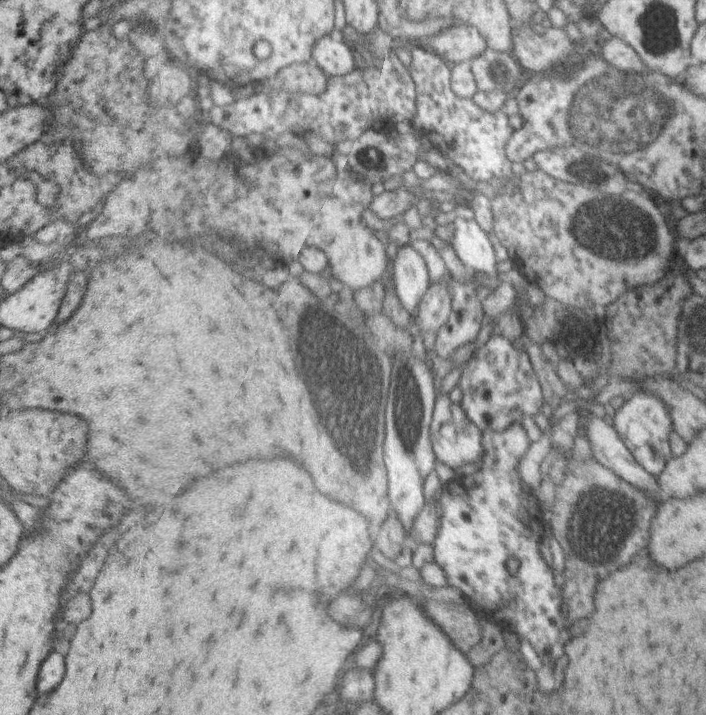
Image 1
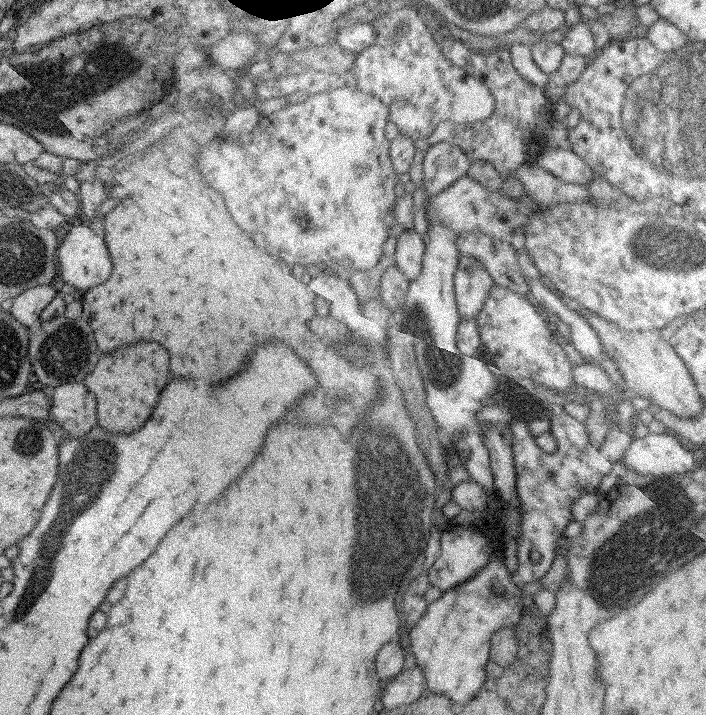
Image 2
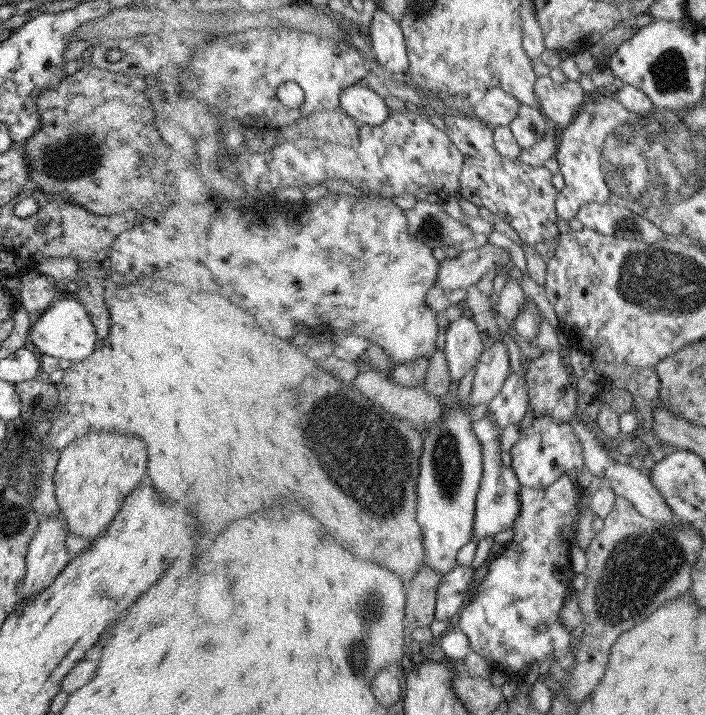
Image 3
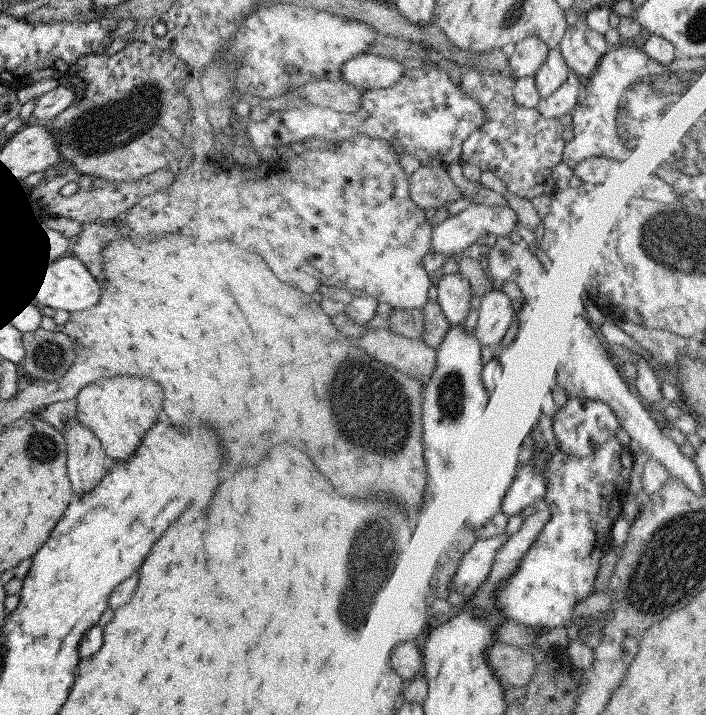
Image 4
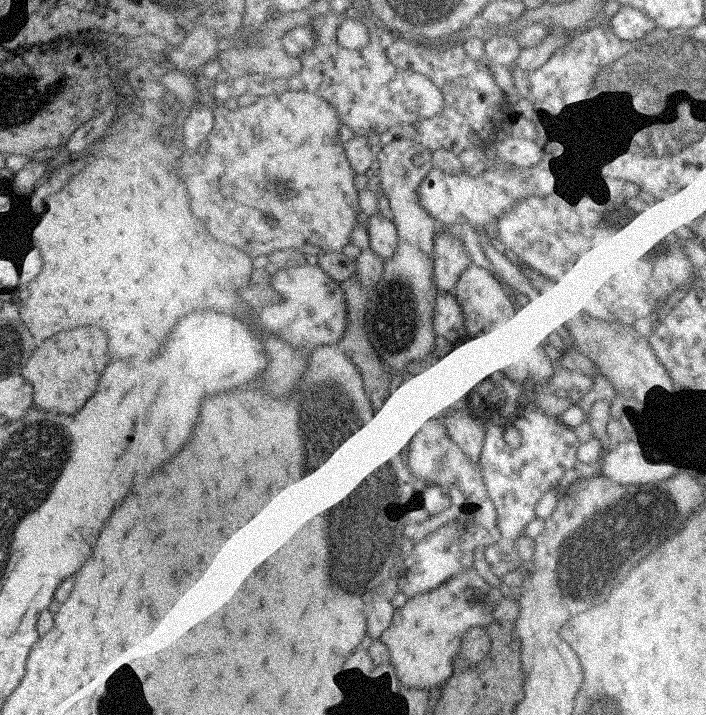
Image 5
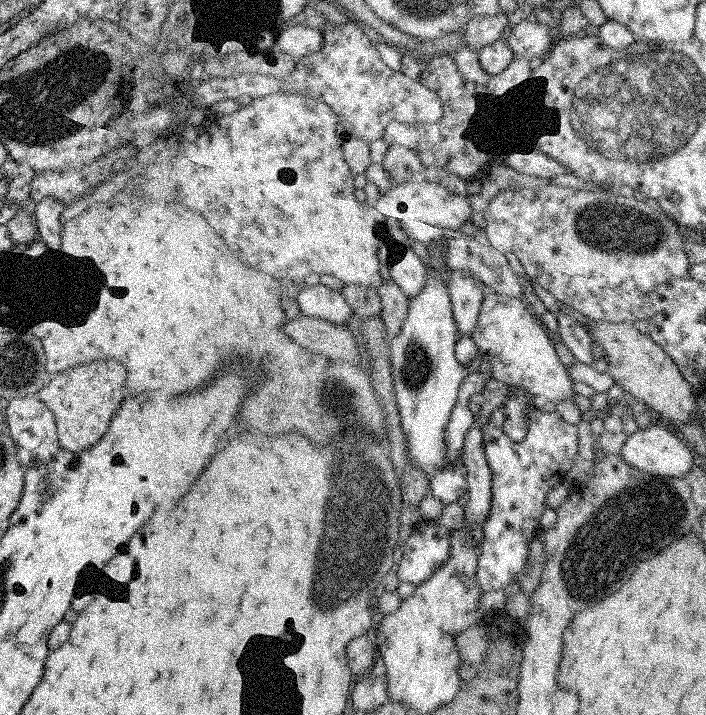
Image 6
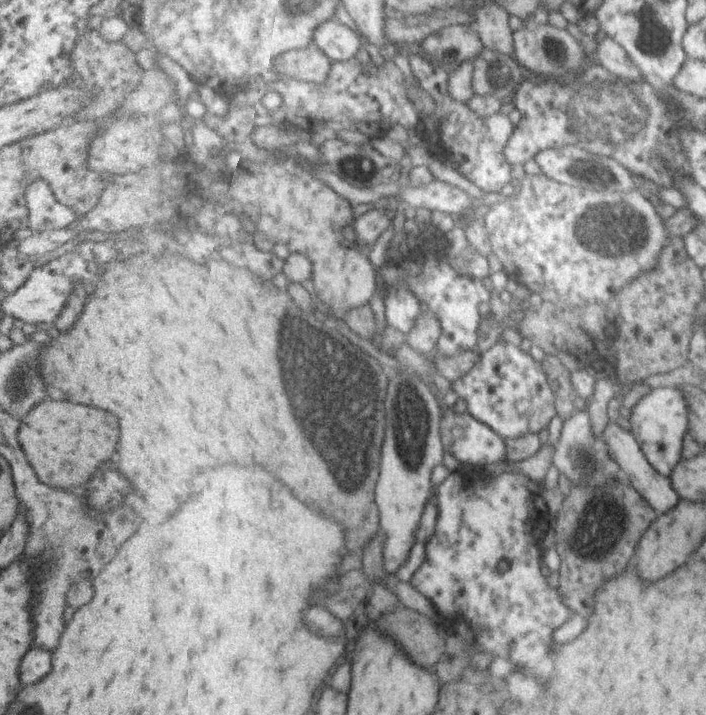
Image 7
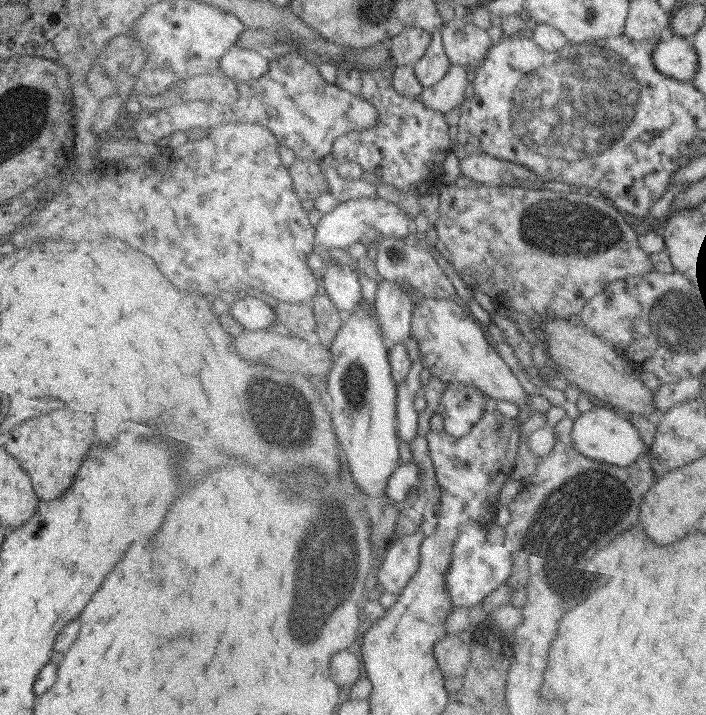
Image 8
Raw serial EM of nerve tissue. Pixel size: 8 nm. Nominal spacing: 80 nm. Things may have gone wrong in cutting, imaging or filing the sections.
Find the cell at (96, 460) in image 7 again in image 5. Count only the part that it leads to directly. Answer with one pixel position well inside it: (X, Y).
(63, 370)

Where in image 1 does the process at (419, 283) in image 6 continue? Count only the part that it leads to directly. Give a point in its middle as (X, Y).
(412, 277)

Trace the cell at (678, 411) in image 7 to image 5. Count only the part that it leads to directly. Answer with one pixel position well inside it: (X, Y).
(633, 463)

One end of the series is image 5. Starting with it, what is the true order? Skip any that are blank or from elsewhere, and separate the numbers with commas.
5, 2, 6, 8, 4, 3, 1, 7

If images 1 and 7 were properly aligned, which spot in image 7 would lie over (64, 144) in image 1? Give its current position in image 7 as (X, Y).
(53, 141)

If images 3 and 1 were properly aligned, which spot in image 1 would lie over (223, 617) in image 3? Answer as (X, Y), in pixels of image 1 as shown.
(183, 555)

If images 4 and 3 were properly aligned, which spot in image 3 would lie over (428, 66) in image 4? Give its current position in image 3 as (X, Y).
(405, 105)

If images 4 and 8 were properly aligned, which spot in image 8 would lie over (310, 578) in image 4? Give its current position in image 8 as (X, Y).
(257, 605)

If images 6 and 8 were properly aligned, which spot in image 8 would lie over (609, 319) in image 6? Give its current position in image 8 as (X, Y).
(542, 308)

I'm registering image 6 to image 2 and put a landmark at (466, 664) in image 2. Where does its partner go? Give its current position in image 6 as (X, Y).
(441, 665)

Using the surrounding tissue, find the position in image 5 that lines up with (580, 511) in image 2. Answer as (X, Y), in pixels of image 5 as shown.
(546, 507)

